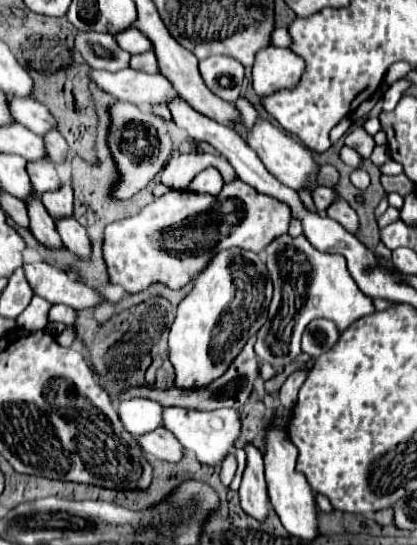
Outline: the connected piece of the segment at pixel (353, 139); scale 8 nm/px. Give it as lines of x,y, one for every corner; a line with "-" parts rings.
355,127
347,137
345,137
345,145
355,149
363,159
369,159
373,147
375,147
375,141
373,137
363,129
363,127

